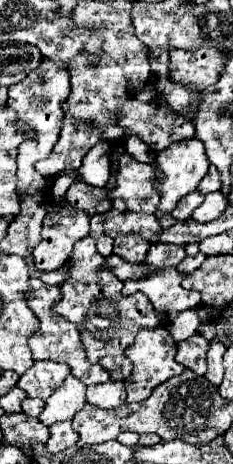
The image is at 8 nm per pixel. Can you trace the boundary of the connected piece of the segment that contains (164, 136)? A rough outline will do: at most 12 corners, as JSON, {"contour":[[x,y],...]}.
{"contour":[[127,101],[119,125],[155,153],[195,135],[171,109]]}

